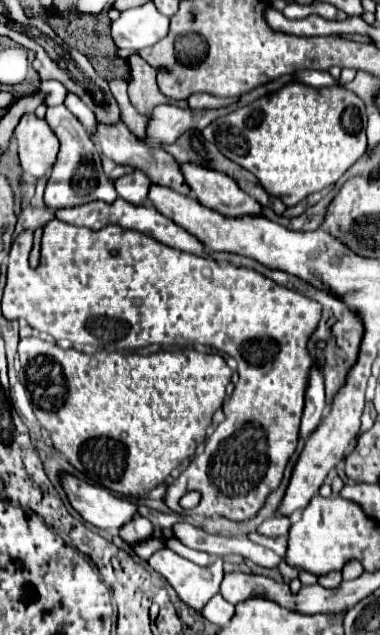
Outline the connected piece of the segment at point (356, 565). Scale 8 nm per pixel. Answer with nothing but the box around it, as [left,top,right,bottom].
[341,559,363,581]

